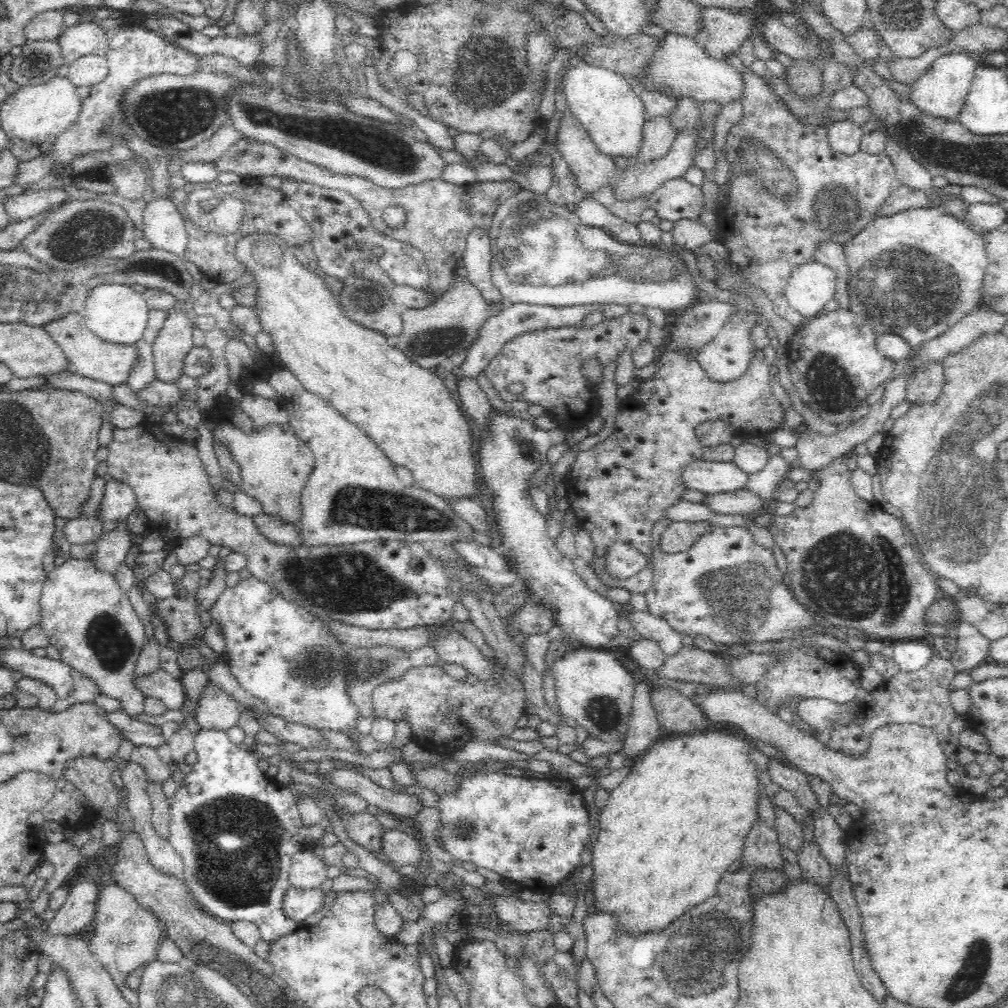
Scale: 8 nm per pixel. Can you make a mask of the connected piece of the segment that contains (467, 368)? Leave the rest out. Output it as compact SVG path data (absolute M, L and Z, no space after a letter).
M511 303L504 310L501 310L498 315L492 316L484 322L482 328L480 328L478 338L470 348L467 348L465 361L459 367L455 367L452 374L456 376L457 380L462 377L476 379L479 372L488 366L488 363L498 354L499 350L502 350L502 346L515 336L540 329L574 327L576 324L580 324L582 320L589 319L586 314L596 313L600 317L602 305L602 303L598 303L554 307L528 303Z

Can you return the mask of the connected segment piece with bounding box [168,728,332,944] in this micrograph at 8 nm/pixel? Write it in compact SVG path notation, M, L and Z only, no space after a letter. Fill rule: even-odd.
M201 728L198 733L193 736L193 749L196 751L198 762L192 765L190 772L185 774L180 787L170 799L171 818L169 820L168 842L174 847L174 850L182 857L184 867L184 883L188 885L189 892L197 906L208 916L216 917L218 920L227 923L235 921L252 922L260 932L260 937L267 943L276 942L280 938L288 936L296 932L299 928L304 928L303 922L291 920L286 917L282 911L282 901L286 894L286 889L289 884L289 868L291 867L291 858L298 852L310 851L313 848L314 839L321 839L326 830L331 830L331 825L328 822L328 817L323 811L324 818L311 827L306 827L302 823L298 809L296 809L297 798L290 793L288 787L279 786L273 779L269 779L258 767L258 759L252 754L252 749L243 750L239 745L230 741L230 737L226 735L226 730L210 730Z

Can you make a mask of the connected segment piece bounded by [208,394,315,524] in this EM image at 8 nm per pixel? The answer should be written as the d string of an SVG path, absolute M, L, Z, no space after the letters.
M224 396L215 402L208 417L214 419L214 443L224 443L238 463L243 481L240 490L262 505L264 515L282 518L286 522L302 519L301 495L315 468L314 454L295 436L290 423L257 426L241 407L232 407L232 399Z

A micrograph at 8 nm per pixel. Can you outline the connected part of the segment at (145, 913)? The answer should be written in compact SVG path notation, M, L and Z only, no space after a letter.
M116 884L107 885L99 892L92 924L94 936L88 939L90 953L94 954L102 968L112 976L113 984L122 992L130 973L156 959L157 950L164 940L164 930L152 911L144 909L128 891Z

